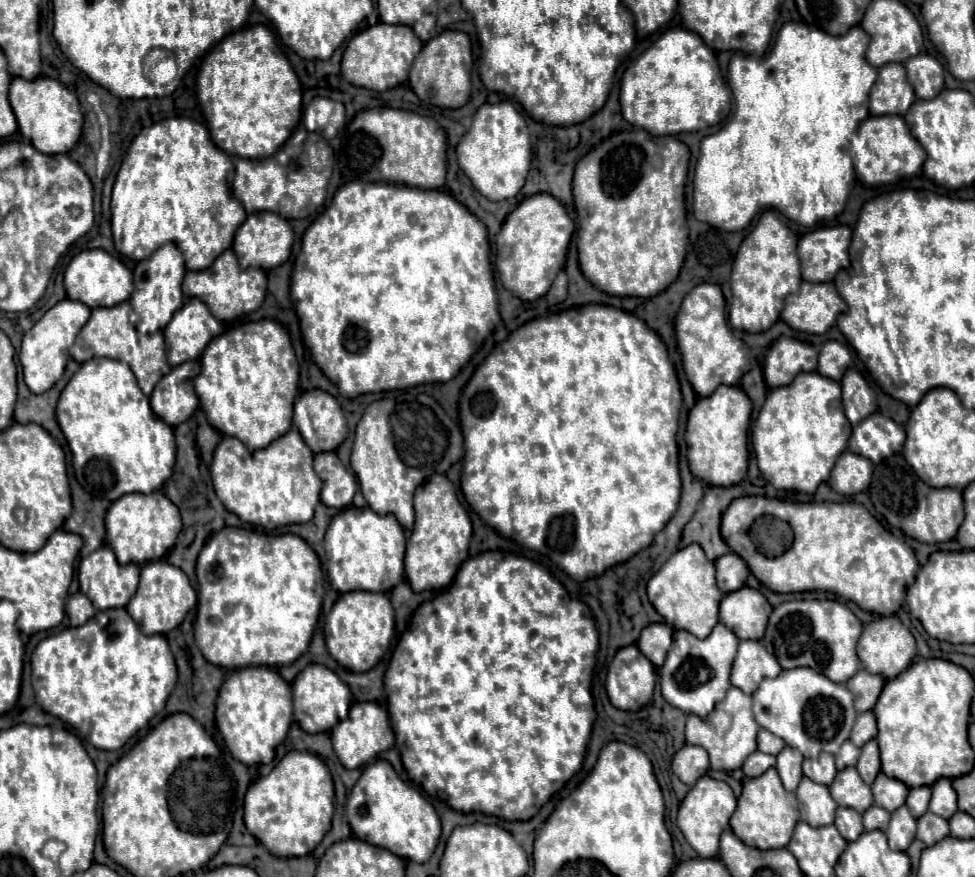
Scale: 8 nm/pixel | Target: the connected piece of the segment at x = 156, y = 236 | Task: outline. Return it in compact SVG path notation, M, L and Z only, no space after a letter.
M167 118L159 124L143 128L131 142L113 186L111 228L115 250L139 262L147 260L147 256L151 256L151 252L155 252L159 246L173 242L183 252L187 270L209 268L221 252L231 248L231 240L239 224L243 224L247 218L243 206L229 188L227 178L231 176L231 156L213 144L209 130L203 124L189 118Z

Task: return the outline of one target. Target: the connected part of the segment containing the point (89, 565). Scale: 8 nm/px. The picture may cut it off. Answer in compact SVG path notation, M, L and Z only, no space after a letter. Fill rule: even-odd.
M101 546L87 558L79 562L79 586L81 592L95 604L97 610L109 610L109 608L123 608L131 596L135 594L135 588L139 584L139 566L137 564L119 564L115 560L115 554L109 546Z

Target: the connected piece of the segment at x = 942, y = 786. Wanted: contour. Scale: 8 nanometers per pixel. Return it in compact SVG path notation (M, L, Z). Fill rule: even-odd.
M937 780L933 786L933 798L931 798L931 812L937 816L943 816L949 820L957 812L957 794L951 786L951 780Z

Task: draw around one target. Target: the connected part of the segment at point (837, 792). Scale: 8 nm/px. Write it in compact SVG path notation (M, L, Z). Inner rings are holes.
M845 768L837 772L833 784L829 786L833 800L843 808L853 808L863 814L873 804L873 794L867 784L863 784L855 768Z

